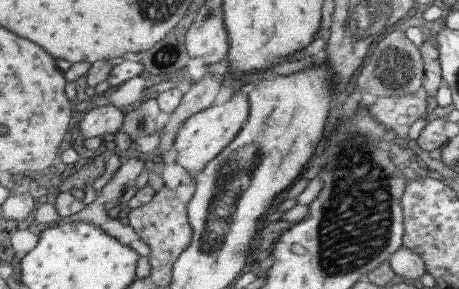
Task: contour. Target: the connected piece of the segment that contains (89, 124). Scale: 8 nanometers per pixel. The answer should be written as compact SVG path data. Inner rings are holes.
M113 103L86 112L81 121L81 134L87 139L120 132L126 122L126 114L122 113Z

